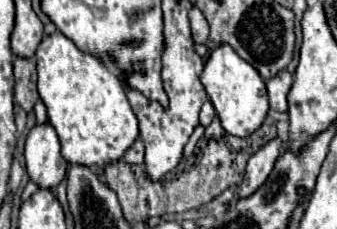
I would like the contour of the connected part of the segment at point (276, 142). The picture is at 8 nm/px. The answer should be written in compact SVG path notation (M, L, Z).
M274 137L258 153L254 153L250 157L250 161L246 165L246 175L244 175L244 181L242 181L240 197L252 195L266 181L266 177L274 169L274 163L280 155L280 149L282 149L282 141L280 141L280 137Z

